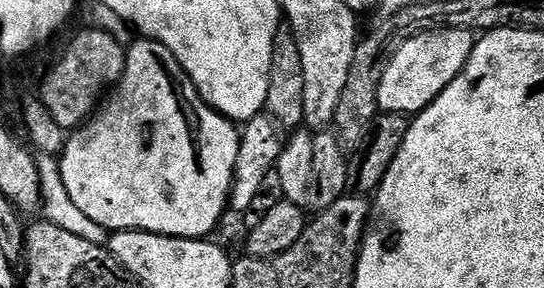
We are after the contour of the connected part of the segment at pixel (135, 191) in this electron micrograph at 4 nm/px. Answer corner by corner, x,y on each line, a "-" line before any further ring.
136,39
131,46
127,46
126,67
120,82
111,90
110,96
99,106
98,112
87,123
80,126
69,136
64,145
64,151
58,160
62,183
66,183
66,191
70,191
70,199
74,199
74,207
84,212
94,223
98,223
109,231
121,229
141,229
147,233
161,233
167,237
199,237
201,239
212,235
216,224
224,217
224,209
229,208
232,196
232,180
236,174
236,164
240,154
241,130
227,117
216,112
200,97
196,85
190,79
190,75
178,63
178,59
162,44
161,41
151,39

